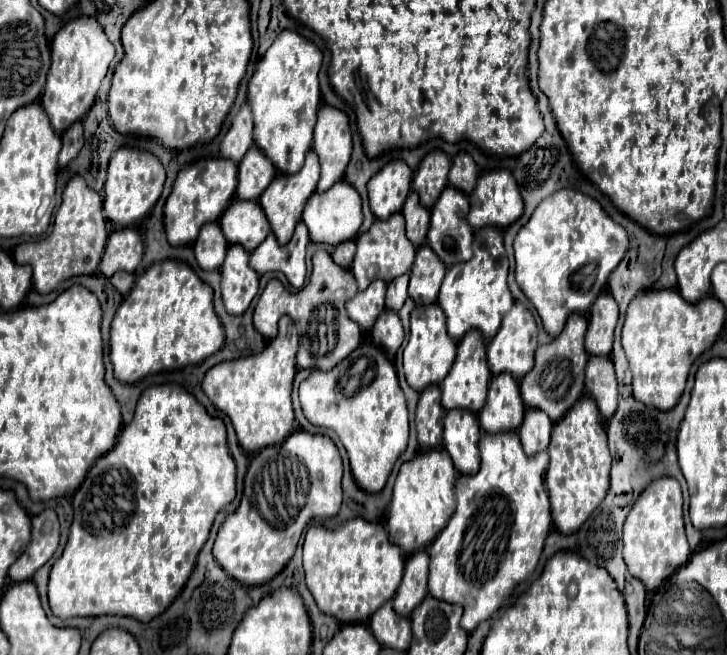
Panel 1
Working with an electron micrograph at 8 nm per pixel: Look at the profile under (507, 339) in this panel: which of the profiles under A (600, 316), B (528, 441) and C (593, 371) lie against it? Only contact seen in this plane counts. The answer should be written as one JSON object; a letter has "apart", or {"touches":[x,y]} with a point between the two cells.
{"A":"apart","B":"apart","C":"apart"}

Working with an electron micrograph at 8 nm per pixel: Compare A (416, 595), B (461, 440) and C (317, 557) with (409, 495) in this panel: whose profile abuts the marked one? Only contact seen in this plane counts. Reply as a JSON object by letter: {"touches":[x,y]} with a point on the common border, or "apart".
{"A":{"touches":[416,551]},"B":{"touches":[451,459]},"C":{"touches":[393,542]}}

